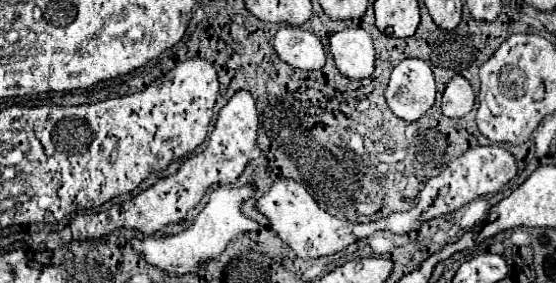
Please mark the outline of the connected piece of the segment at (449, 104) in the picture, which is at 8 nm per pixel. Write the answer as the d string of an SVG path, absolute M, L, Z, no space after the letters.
M454 76L442 94L442 114L448 118L462 118L474 106L474 90L464 76Z

